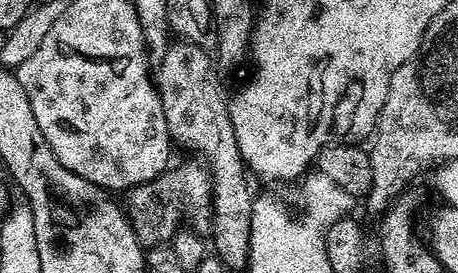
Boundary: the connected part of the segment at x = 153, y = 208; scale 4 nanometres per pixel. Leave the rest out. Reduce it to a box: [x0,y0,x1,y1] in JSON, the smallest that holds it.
[124,165,212,247]

